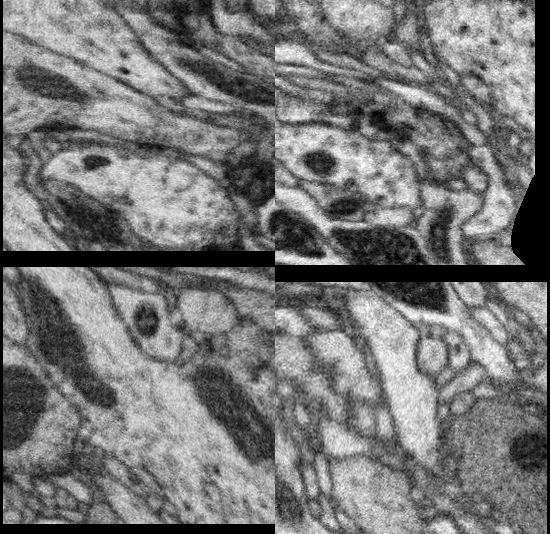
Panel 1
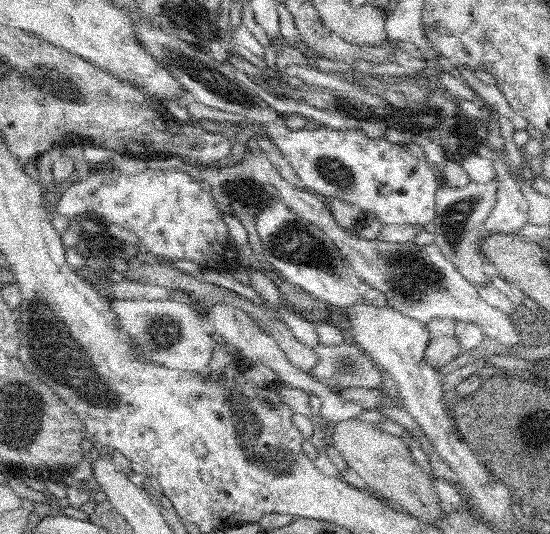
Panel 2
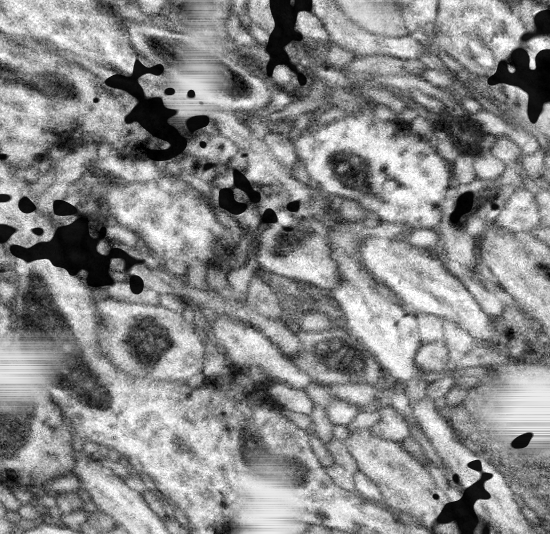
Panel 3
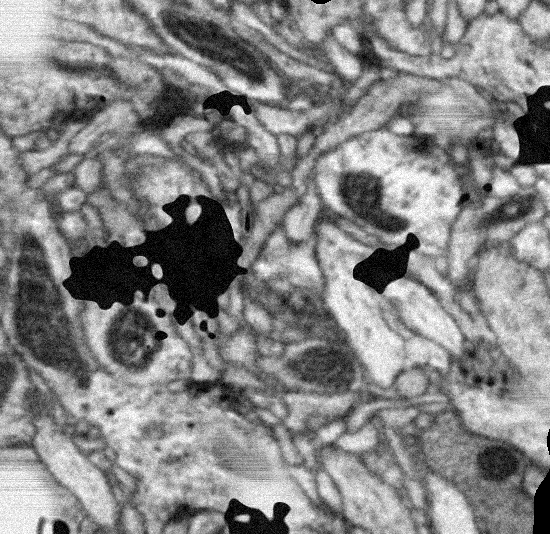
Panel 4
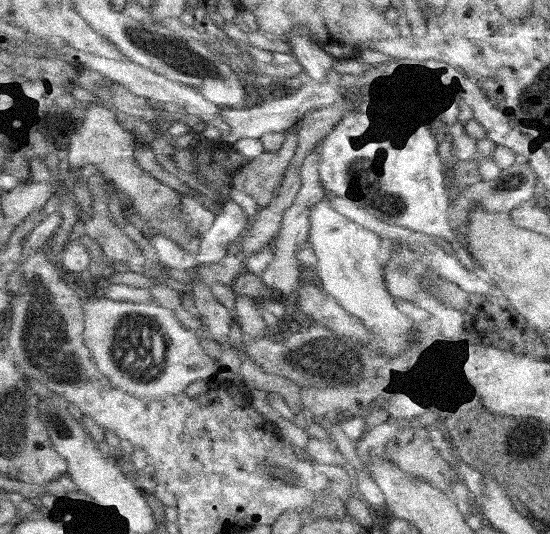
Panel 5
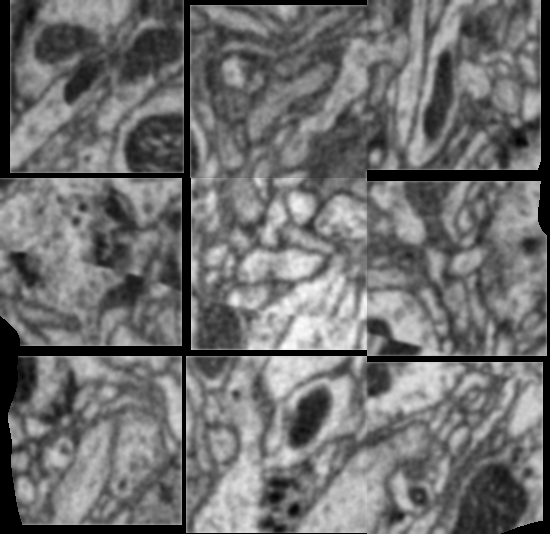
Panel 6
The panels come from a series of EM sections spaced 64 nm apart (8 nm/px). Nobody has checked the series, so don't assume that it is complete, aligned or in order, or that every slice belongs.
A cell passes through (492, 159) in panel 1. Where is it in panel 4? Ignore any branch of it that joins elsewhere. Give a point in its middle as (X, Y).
(535, 244)

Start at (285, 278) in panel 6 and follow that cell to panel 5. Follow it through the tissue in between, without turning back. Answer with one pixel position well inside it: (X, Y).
(283, 276)

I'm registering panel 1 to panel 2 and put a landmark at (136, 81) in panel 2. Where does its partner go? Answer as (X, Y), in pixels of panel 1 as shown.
(125, 77)

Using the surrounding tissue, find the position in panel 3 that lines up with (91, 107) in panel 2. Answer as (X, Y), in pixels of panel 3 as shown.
(96, 111)

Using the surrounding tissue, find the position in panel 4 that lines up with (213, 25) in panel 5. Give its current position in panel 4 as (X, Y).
(247, 14)

